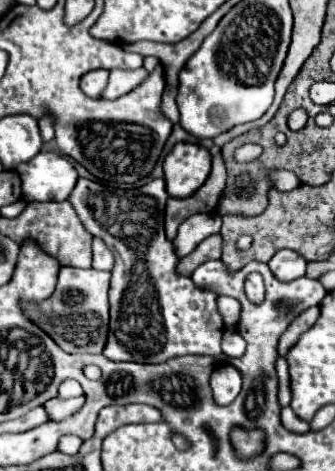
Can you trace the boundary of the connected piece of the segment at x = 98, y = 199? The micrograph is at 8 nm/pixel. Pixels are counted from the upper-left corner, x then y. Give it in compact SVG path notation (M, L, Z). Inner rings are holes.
M79 179L69 203L75 207L85 229L101 237L115 255L109 289L111 325L103 355L111 361L165 363L177 355L219 357L223 317L217 309L217 293L197 287L189 277L175 273L175 251L165 237L165 201L169 199L163 179L145 187L111 191L109 187Z

